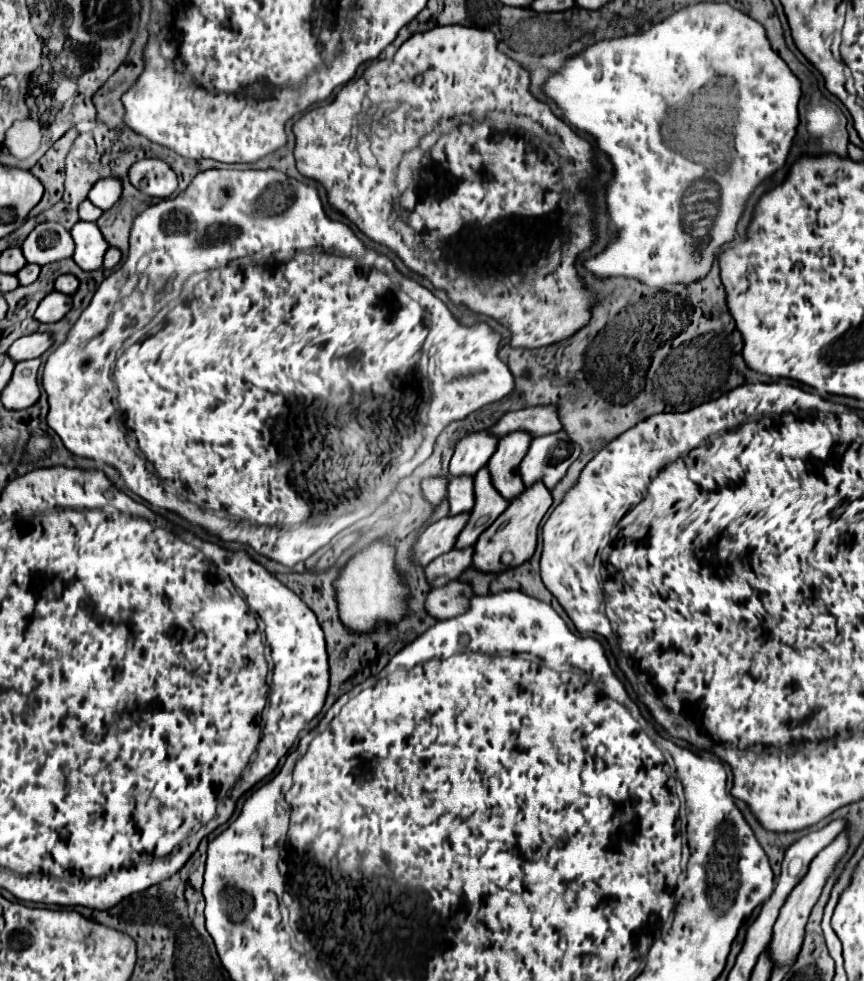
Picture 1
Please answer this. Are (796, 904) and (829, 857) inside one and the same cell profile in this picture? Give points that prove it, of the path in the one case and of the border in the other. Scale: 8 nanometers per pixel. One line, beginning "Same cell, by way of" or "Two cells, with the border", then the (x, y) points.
Same cell, by way of (812, 883)

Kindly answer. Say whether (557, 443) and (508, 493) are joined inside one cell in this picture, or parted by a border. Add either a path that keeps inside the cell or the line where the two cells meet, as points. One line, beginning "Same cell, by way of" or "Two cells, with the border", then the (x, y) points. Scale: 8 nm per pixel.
Two cells, with the border (525, 488), (520, 473), (517, 471), (517, 469), (520, 465), (520, 462), (523, 460), (523, 457), (528, 453), (531, 441), (533, 439)

